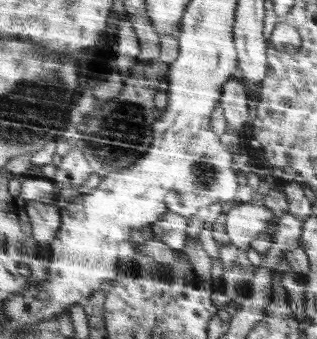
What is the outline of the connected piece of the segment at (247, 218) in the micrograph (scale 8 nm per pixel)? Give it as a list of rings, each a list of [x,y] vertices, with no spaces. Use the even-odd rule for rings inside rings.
[[[252,201],[250,203],[239,203],[226,216],[229,235],[232,237],[232,243],[237,247],[249,251],[253,241],[259,239],[263,233],[269,230],[271,219],[276,213],[261,201]]]

